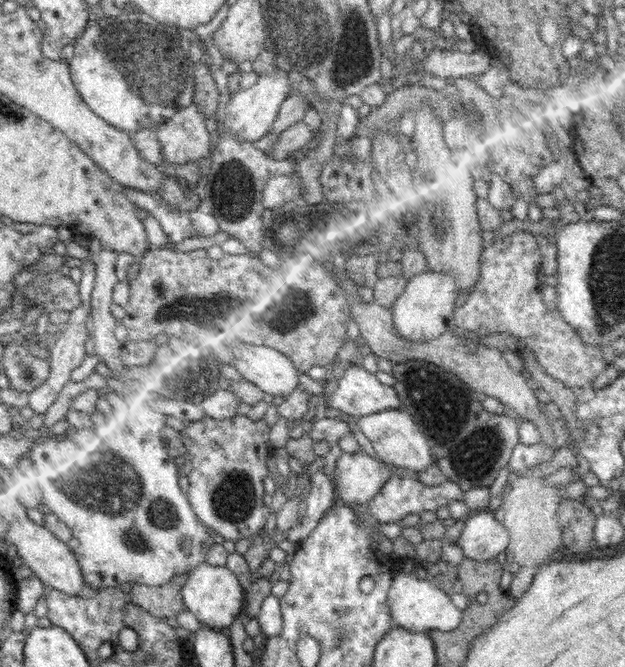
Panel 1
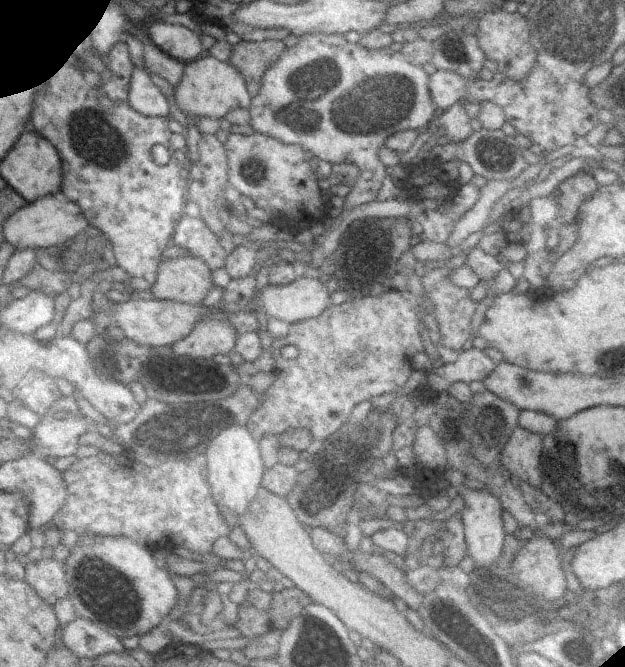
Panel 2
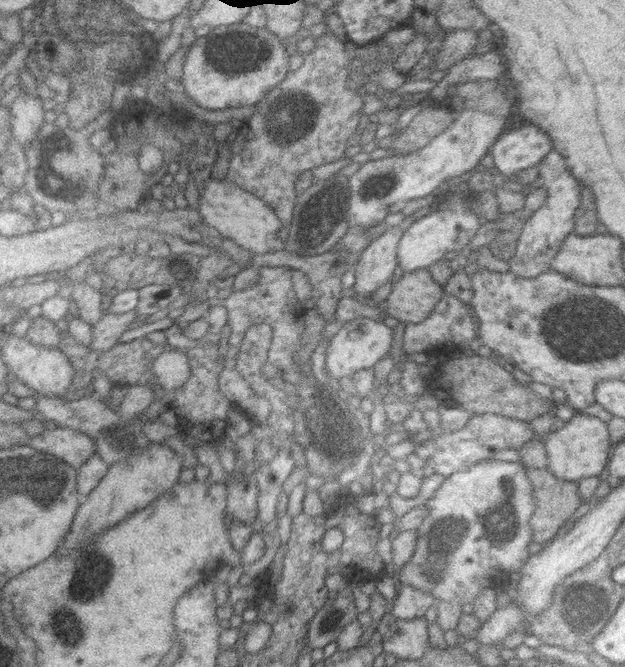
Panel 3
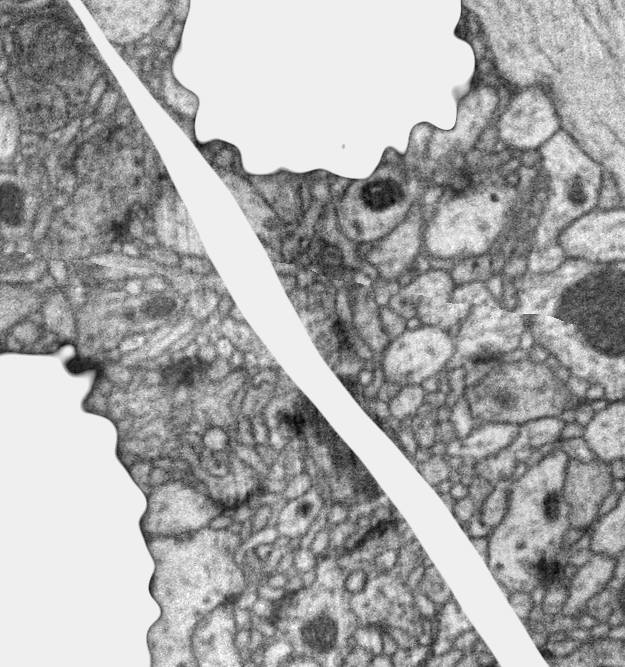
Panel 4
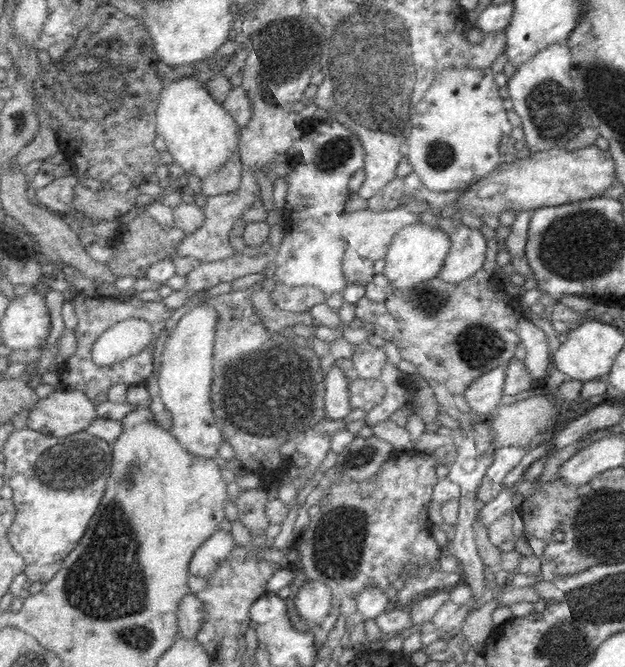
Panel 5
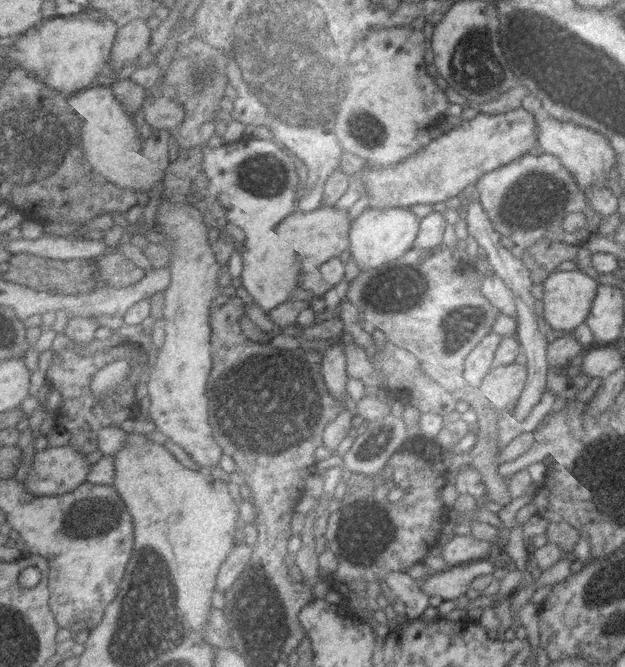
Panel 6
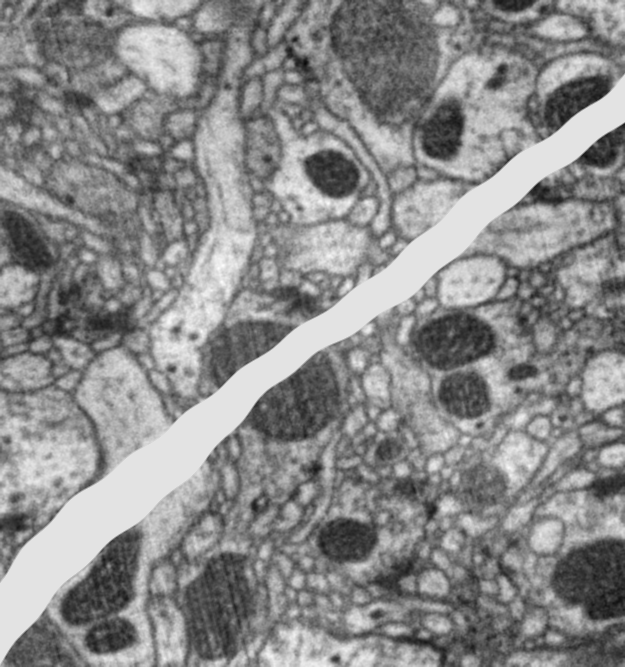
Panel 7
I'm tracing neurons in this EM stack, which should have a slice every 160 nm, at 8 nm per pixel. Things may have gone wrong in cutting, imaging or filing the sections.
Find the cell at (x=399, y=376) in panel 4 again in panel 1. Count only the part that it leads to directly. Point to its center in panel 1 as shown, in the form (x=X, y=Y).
(x=273, y=375)

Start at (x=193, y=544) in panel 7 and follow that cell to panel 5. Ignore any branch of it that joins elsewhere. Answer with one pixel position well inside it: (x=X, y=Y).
(x=215, y=552)

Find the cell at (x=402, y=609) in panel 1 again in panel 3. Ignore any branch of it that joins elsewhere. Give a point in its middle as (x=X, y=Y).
(x=542, y=235)

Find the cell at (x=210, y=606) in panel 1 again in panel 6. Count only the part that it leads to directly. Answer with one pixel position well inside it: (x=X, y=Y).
(x=567, y=295)

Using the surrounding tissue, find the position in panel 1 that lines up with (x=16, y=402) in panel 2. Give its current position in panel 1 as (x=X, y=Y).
(x=569, y=474)

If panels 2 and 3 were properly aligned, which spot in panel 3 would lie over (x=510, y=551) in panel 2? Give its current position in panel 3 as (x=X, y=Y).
(x=17, y=387)

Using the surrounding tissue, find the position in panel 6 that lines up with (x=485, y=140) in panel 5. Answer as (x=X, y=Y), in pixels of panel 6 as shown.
(x=420, y=120)

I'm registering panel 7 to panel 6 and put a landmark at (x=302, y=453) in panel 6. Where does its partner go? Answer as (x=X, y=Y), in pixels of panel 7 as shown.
(x=305, y=453)

